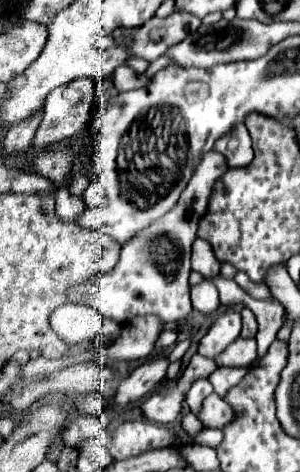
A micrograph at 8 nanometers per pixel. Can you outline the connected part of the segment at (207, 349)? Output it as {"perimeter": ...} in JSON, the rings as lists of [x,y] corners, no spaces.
{"perimeter":[[[227,312],[219,316],[209,332],[199,342],[199,354],[205,358],[215,358],[219,352],[223,352],[241,332],[241,314],[239,312]]]}

